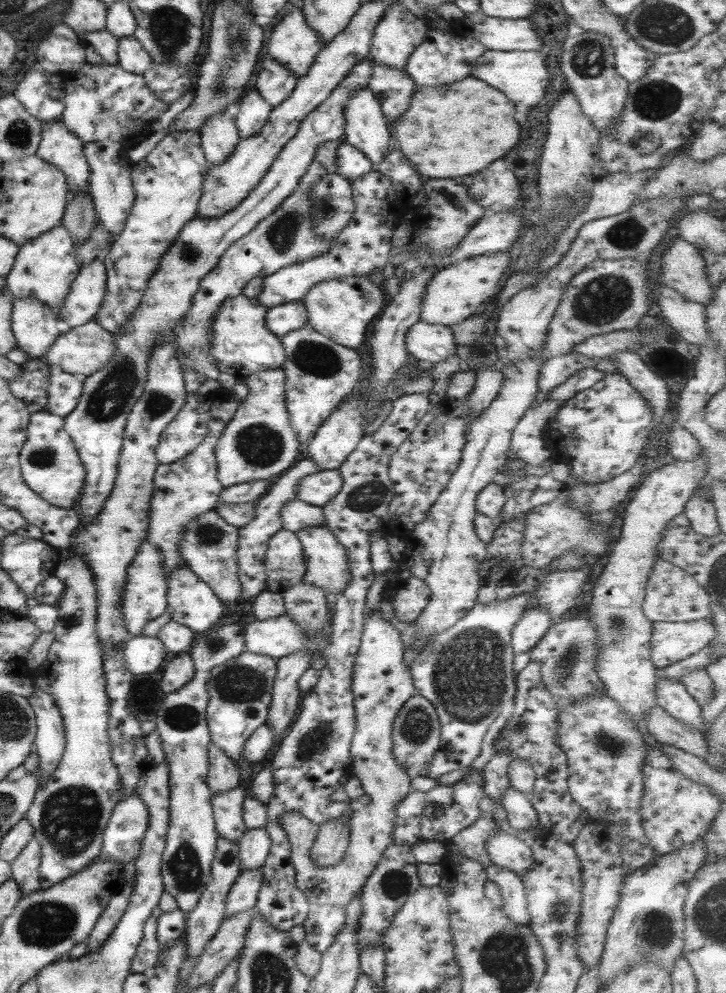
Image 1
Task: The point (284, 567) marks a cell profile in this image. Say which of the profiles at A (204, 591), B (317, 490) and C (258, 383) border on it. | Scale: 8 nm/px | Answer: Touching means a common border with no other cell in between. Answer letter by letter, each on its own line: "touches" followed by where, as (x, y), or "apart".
A: apart
B: apart
C: apart

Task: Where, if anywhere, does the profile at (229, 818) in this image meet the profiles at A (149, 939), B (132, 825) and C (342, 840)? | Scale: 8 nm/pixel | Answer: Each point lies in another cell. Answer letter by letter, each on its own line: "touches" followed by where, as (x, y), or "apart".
A: apart
B: apart
C: apart

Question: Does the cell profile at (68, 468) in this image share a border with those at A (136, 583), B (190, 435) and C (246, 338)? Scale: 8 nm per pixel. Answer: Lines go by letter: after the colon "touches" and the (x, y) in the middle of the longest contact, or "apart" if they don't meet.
A: apart
B: apart
C: apart

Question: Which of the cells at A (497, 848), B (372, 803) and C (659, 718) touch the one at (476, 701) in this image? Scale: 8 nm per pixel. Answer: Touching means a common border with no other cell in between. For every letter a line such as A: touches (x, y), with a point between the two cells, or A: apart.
A: apart
B: touches (411, 680)
C: apart

